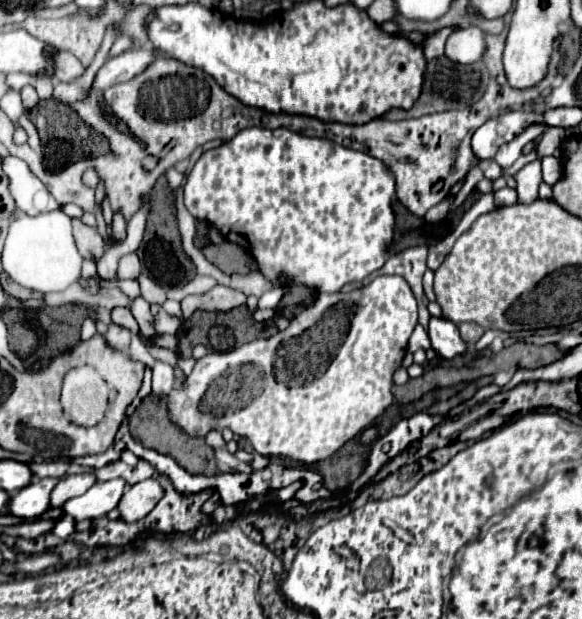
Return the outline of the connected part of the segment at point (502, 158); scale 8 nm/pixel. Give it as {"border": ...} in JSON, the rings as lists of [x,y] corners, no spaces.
{"border":[[[545,124],[529,126],[527,130],[523,130],[523,132],[517,134],[511,142],[503,144],[503,146],[497,150],[497,154],[495,154],[495,162],[497,162],[501,168],[509,168],[509,166],[511,166],[511,164],[521,156],[523,146],[525,146],[529,140],[533,140],[535,136],[545,134],[547,130],[549,130],[549,126],[545,126]]]}

